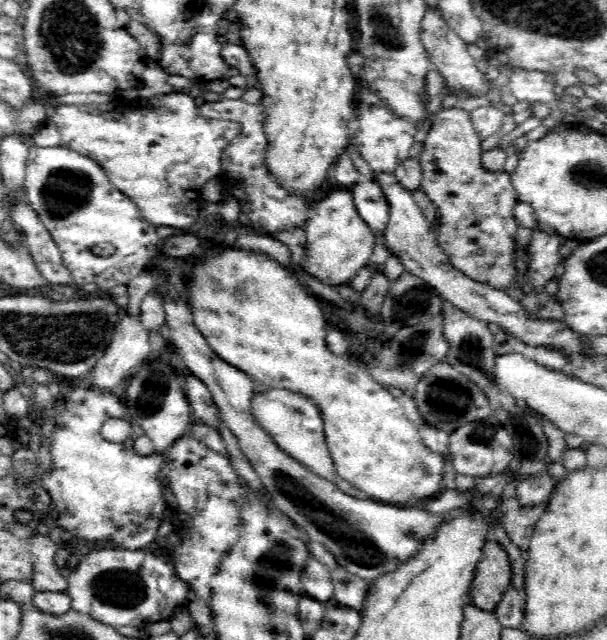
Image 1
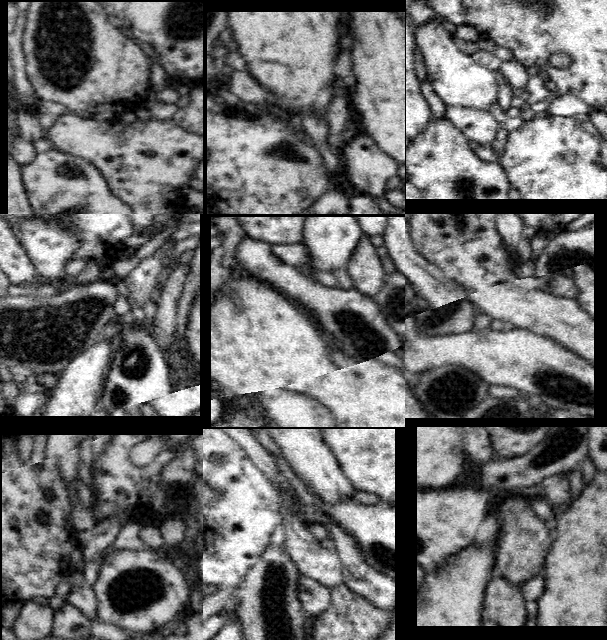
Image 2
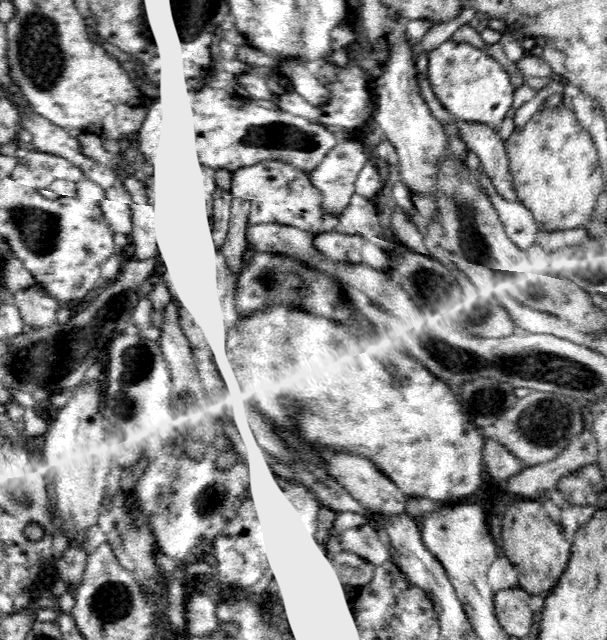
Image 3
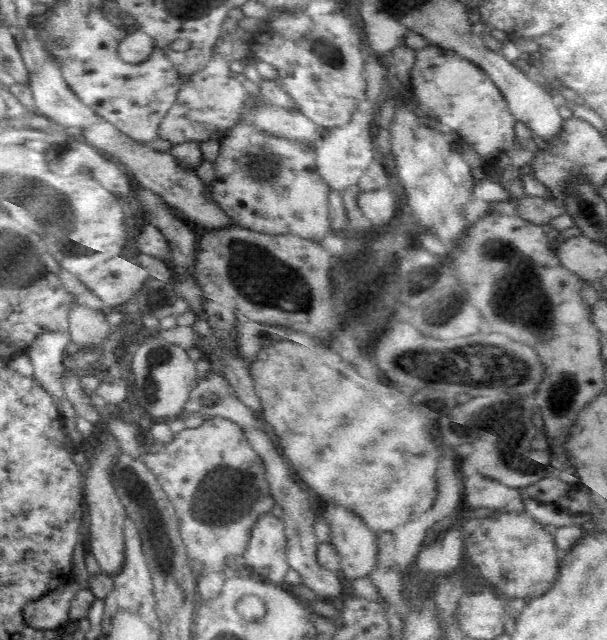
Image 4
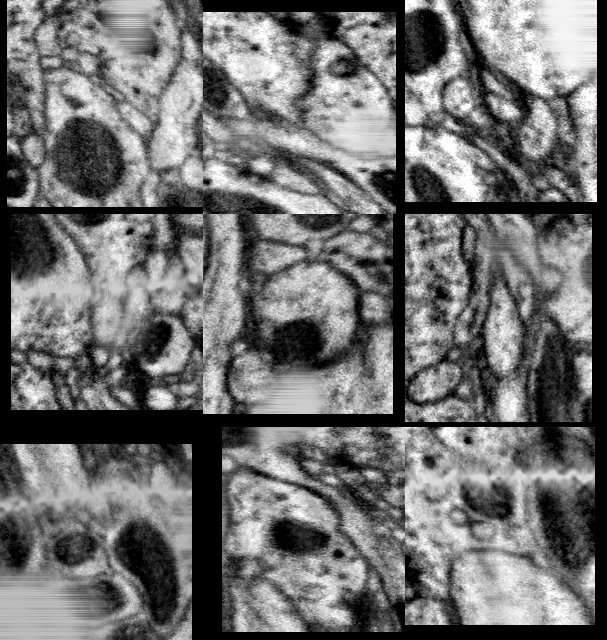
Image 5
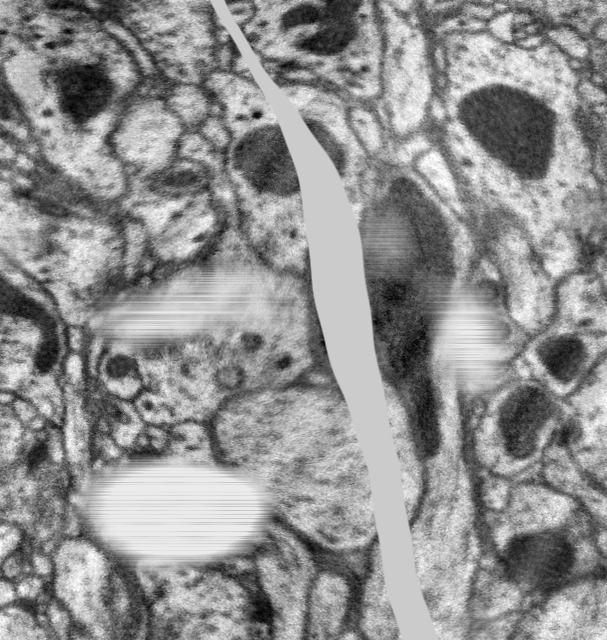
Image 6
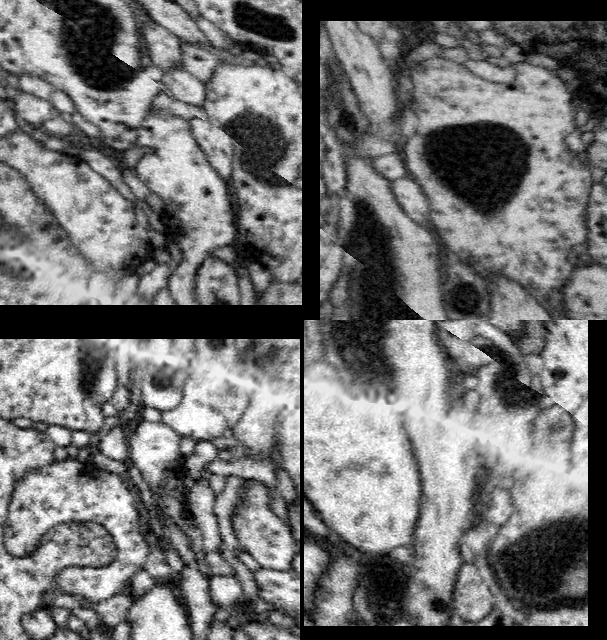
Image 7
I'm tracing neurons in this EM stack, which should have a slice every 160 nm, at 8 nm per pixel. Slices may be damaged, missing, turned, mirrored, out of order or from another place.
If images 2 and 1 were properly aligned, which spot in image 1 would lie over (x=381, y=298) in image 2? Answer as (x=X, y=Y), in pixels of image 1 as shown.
(x=390, y=289)

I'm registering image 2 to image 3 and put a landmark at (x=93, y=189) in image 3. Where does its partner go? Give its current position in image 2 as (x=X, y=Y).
(x=122, y=190)

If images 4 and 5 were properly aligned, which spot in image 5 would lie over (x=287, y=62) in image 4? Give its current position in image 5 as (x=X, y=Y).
(x=110, y=54)

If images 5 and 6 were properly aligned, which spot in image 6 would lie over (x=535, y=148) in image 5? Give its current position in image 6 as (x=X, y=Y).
(x=317, y=593)

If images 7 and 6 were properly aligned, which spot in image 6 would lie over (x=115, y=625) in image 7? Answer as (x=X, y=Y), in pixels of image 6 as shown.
(x=56, y=595)

